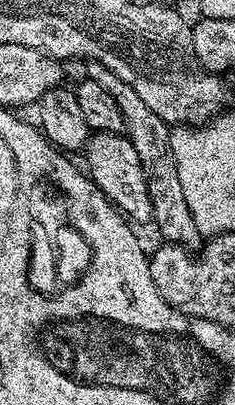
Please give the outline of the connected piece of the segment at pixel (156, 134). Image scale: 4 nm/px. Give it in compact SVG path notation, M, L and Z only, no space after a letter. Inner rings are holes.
M88 60L85 61L84 67L86 67L85 79L104 86L104 90L112 95L117 106L120 107L126 128L124 134L135 147L141 168L144 170L145 180L148 182L149 198L153 208L152 224L153 227L156 226L162 236L160 238L165 243L179 244L191 250L200 248L204 237L196 226L195 219L192 218L188 202L185 201L183 184L180 183L175 156L171 152L170 126L141 101L140 94L137 94L136 90L128 85L128 82L124 82L124 78L112 74L112 70L108 70L108 66L95 60Z

